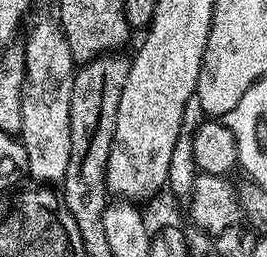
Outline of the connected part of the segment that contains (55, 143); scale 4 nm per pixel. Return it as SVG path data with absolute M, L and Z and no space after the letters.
M41 18L25 38L25 70L21 83L21 129L19 137L27 152L28 177L37 184L60 184L67 176L67 159L71 157L71 84L75 63L65 33L56 21Z

